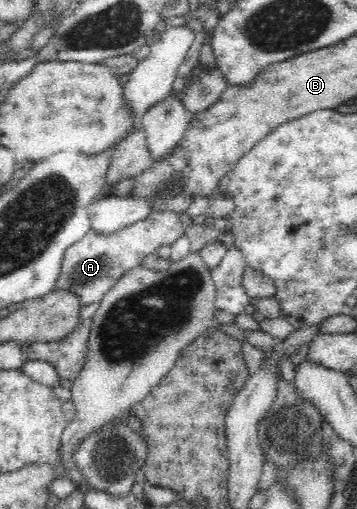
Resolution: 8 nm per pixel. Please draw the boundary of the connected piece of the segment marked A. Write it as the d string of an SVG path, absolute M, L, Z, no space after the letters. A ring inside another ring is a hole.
M152 212L144 220L135 222L130 226L122 228L117 232L109 234L97 234L93 229L87 231L87 234L78 240L75 244L69 246L63 255L61 261L61 274L57 276L55 291L71 291L80 298L81 306L100 302L108 291L128 272L131 268L142 266L143 258L147 254L155 254L157 250L165 245L170 245L176 238L184 234L184 228L180 216L173 212Z

